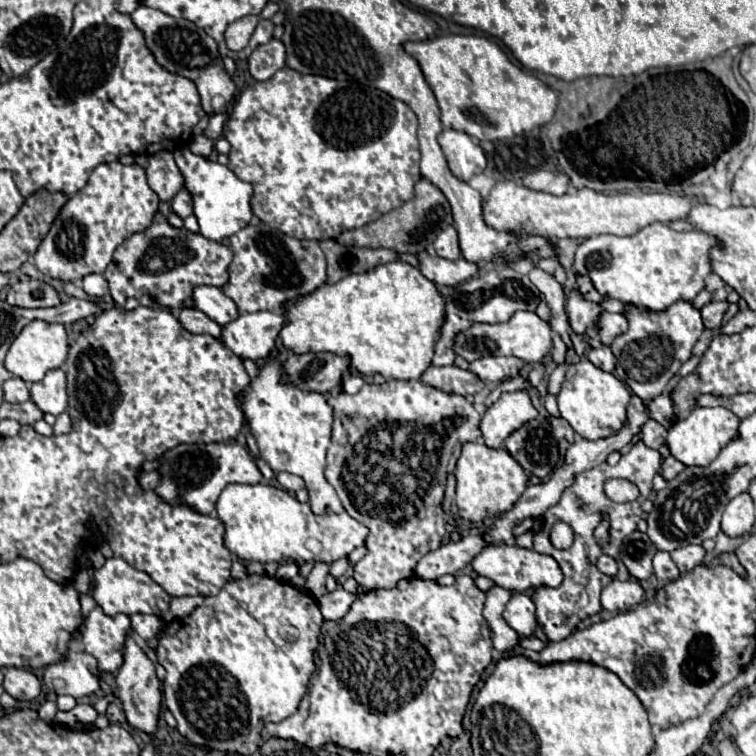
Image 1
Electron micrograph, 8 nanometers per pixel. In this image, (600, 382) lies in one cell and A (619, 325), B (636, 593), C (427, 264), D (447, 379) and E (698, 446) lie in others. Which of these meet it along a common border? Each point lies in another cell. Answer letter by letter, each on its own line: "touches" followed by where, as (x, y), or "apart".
A: apart
B: apart
C: apart
D: apart
E: apart

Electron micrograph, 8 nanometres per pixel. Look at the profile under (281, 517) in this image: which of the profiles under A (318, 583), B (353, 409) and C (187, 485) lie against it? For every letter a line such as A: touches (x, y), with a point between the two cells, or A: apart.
A: touches (323, 562)
B: touches (360, 523)
C: touches (233, 483)

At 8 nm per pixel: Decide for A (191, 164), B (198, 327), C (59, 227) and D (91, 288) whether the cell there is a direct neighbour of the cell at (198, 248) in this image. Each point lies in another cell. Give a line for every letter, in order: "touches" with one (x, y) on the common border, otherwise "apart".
A: touches (210, 239)
B: touches (184, 308)
C: touches (126, 238)
D: touches (106, 281)

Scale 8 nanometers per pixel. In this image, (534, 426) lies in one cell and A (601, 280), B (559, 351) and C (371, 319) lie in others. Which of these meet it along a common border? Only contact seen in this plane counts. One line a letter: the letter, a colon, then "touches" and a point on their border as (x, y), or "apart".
A: apart
B: apart
C: apart

